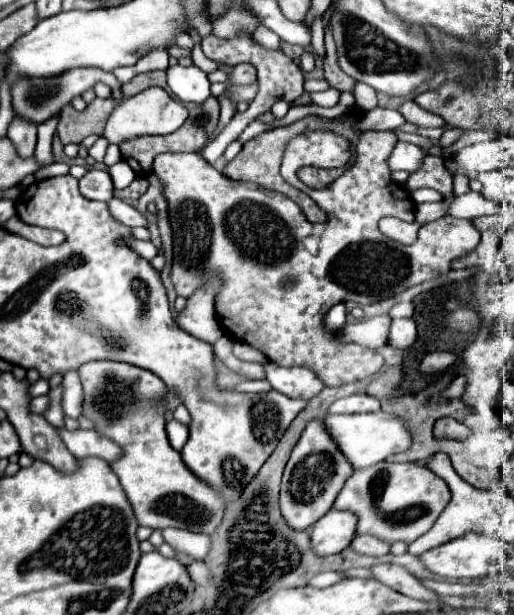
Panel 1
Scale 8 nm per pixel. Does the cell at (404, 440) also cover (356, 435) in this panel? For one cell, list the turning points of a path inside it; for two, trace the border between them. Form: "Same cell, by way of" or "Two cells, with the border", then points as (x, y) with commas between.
Same cell, by way of (380, 432)

